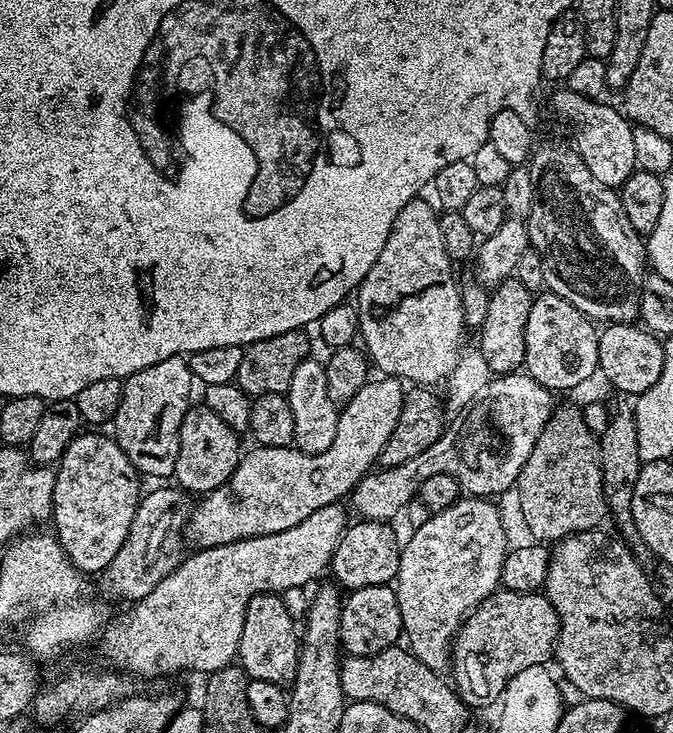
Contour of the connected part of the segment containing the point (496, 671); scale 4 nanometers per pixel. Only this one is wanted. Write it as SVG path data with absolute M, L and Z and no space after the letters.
M491 592L456 631L450 676L460 699L475 706L500 698L516 674L553 659L559 633L560 619L547 596L540 592Z

